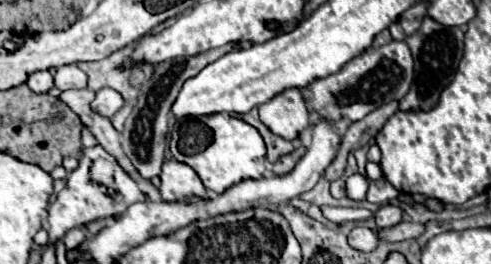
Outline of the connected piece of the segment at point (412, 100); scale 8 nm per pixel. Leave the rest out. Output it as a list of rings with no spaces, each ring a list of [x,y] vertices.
[[[425,18],[421,28],[409,36],[405,40],[413,52],[413,60],[415,60],[415,80],[411,84],[411,90],[407,92],[407,96],[399,102],[401,110],[431,110],[437,100],[439,94],[443,92],[443,88],[451,82],[451,78],[455,76],[455,70],[461,62],[463,56],[463,30],[461,28],[447,28],[441,26],[439,22],[435,22],[433,18]]]

